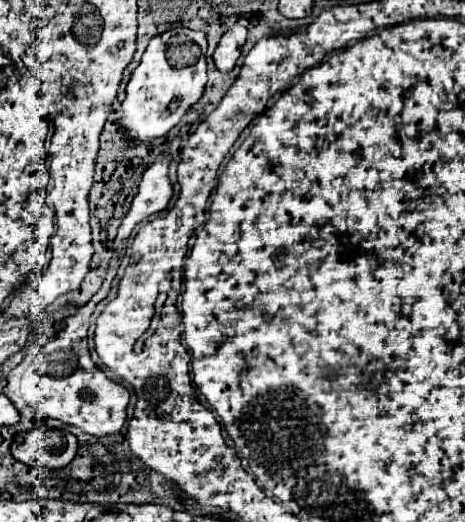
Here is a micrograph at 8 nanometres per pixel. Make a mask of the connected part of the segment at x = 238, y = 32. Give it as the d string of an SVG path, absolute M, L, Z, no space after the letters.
M234 25L232 29L228 29L222 35L222 39L220 39L220 43L218 43L218 47L216 47L214 55L212 55L218 71L226 73L226 71L232 71L234 69L234 65L236 65L236 61L240 57L242 45L246 41L246 33L248 33L246 27Z

